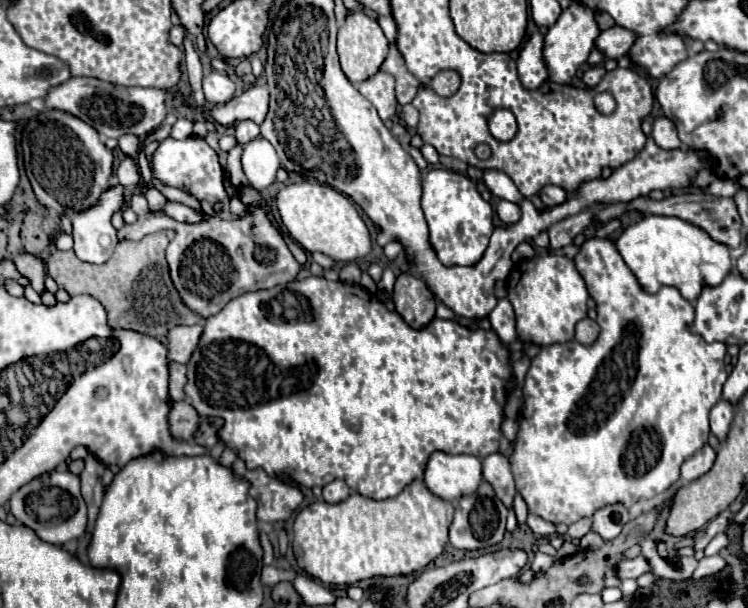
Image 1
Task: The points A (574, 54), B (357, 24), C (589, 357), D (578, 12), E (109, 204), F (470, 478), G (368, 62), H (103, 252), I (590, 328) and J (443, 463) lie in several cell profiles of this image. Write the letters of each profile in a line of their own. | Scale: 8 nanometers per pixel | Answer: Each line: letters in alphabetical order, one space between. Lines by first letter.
A D
B G
C
E H
F J
I

